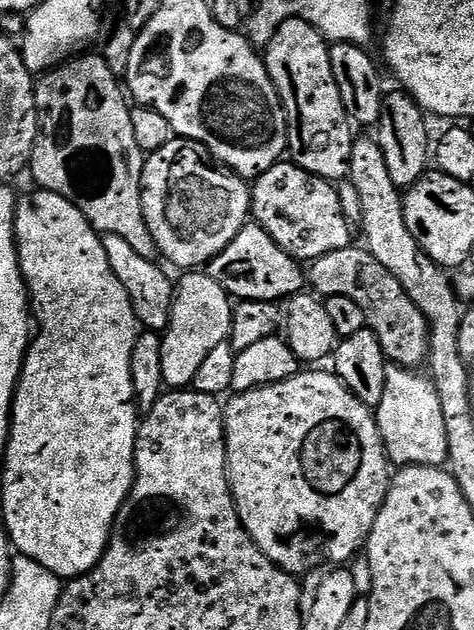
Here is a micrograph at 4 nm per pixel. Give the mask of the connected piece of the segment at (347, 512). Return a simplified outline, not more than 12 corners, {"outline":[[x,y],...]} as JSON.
{"outline":[[333,371],[224,404],[244,530],[295,578],[365,549],[392,483]]}

